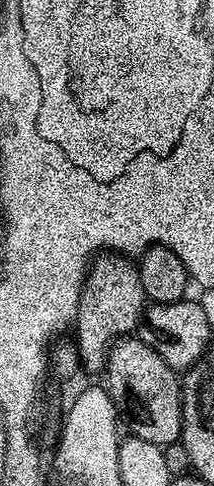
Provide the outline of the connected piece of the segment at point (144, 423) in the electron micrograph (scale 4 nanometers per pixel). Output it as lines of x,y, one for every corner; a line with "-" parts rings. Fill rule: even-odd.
139,336
119,339
107,353
105,389
132,435
148,444
161,447
173,445
183,437
183,388
180,375

